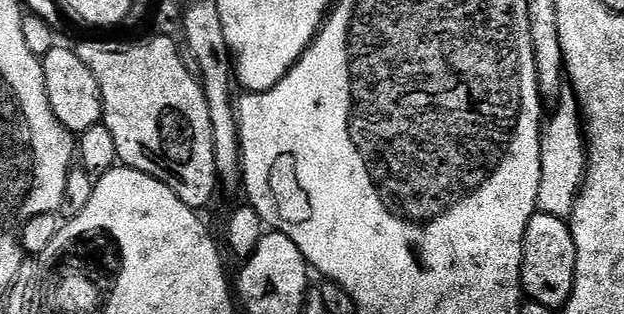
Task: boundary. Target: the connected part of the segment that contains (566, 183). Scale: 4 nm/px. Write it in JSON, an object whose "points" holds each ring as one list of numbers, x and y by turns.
{"points":[[565,89,561,101,547,127,540,136,542,147,541,157,541,183,538,184,538,199,536,208,555,218,566,220,570,218,575,198,586,178,587,154,586,136,578,101,574,92]]}

